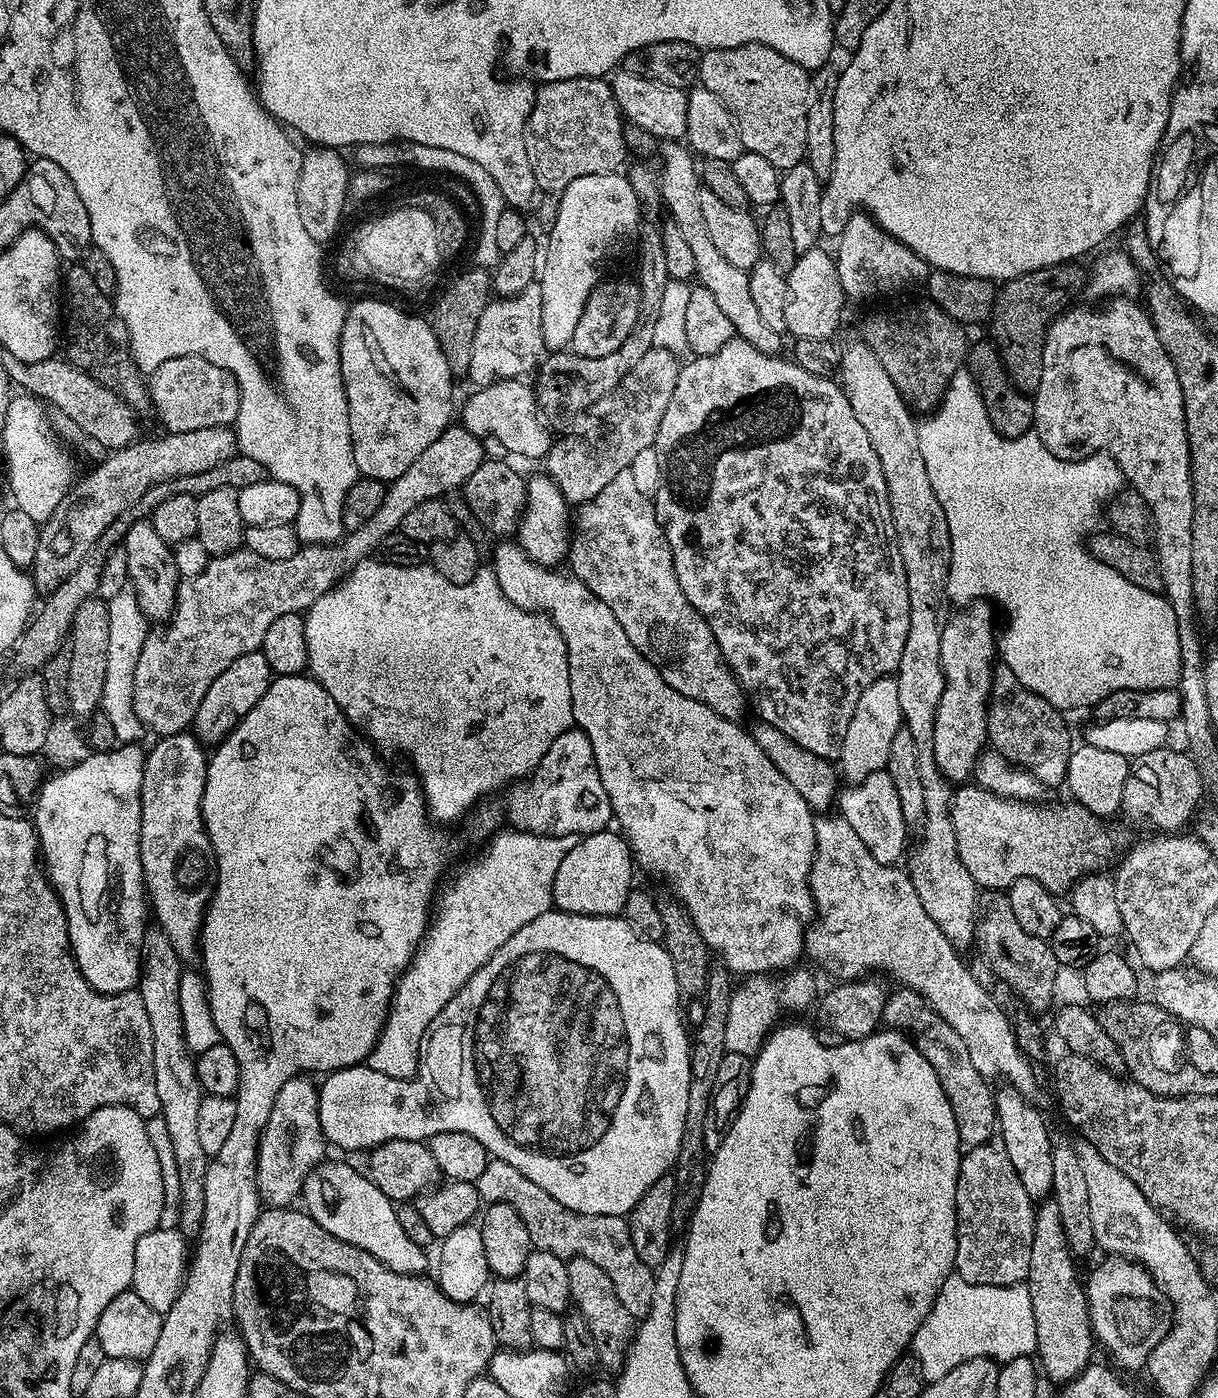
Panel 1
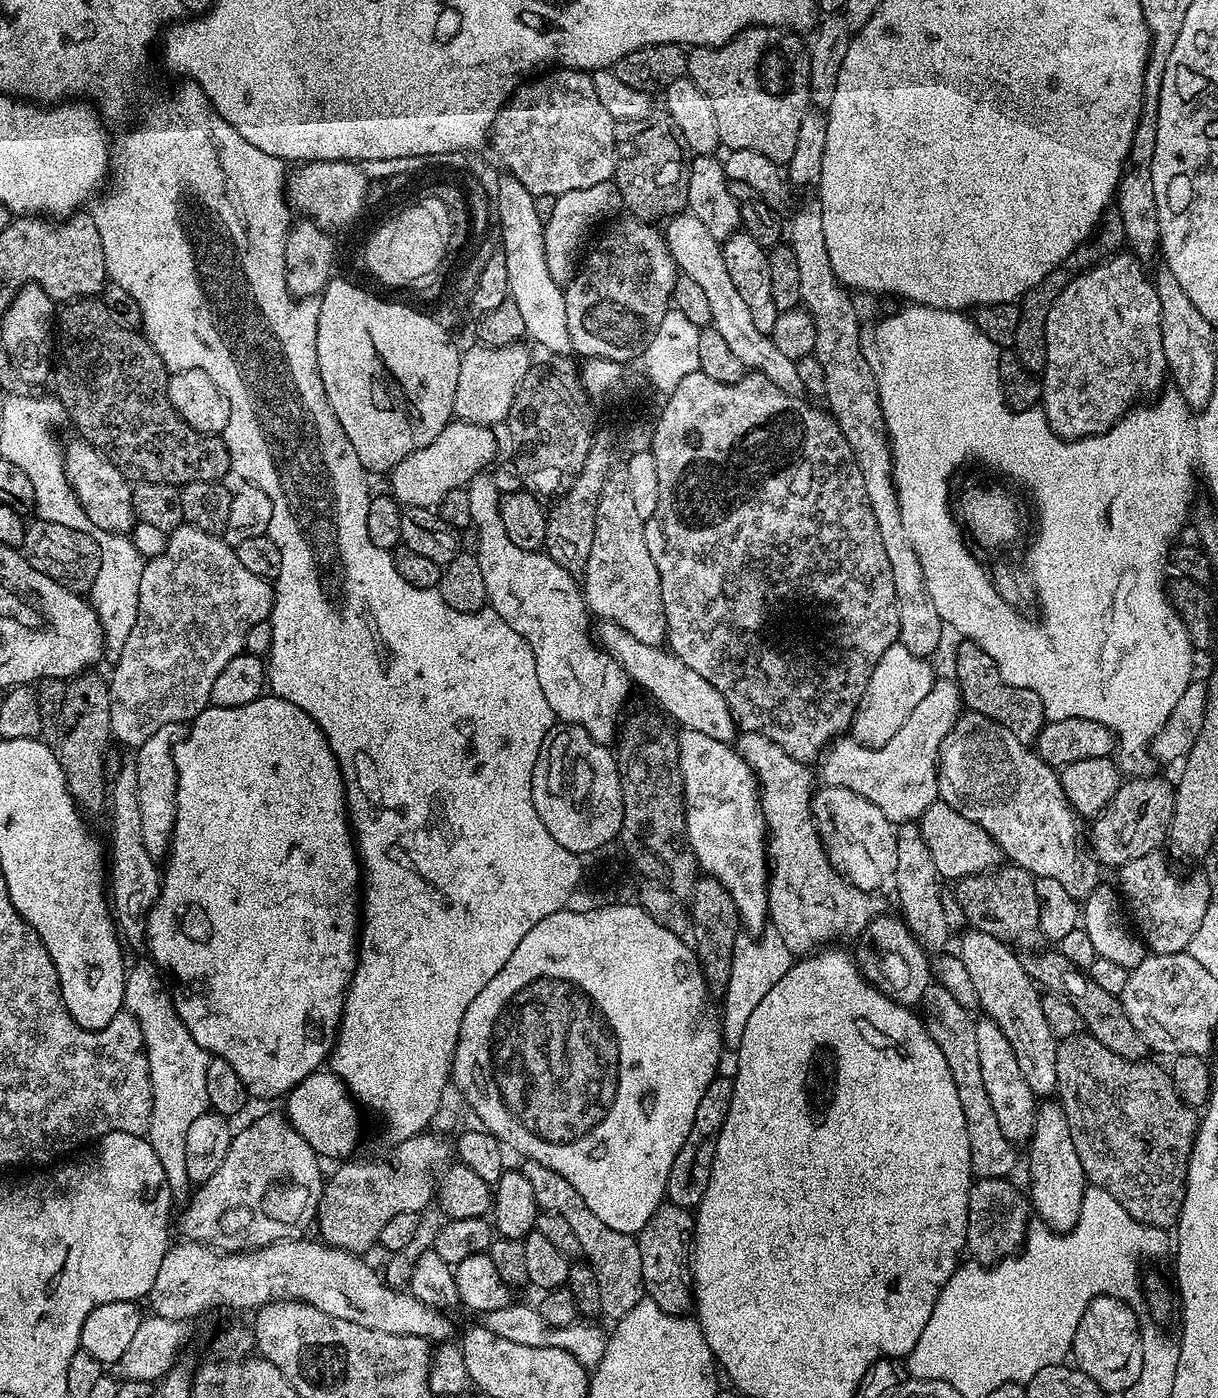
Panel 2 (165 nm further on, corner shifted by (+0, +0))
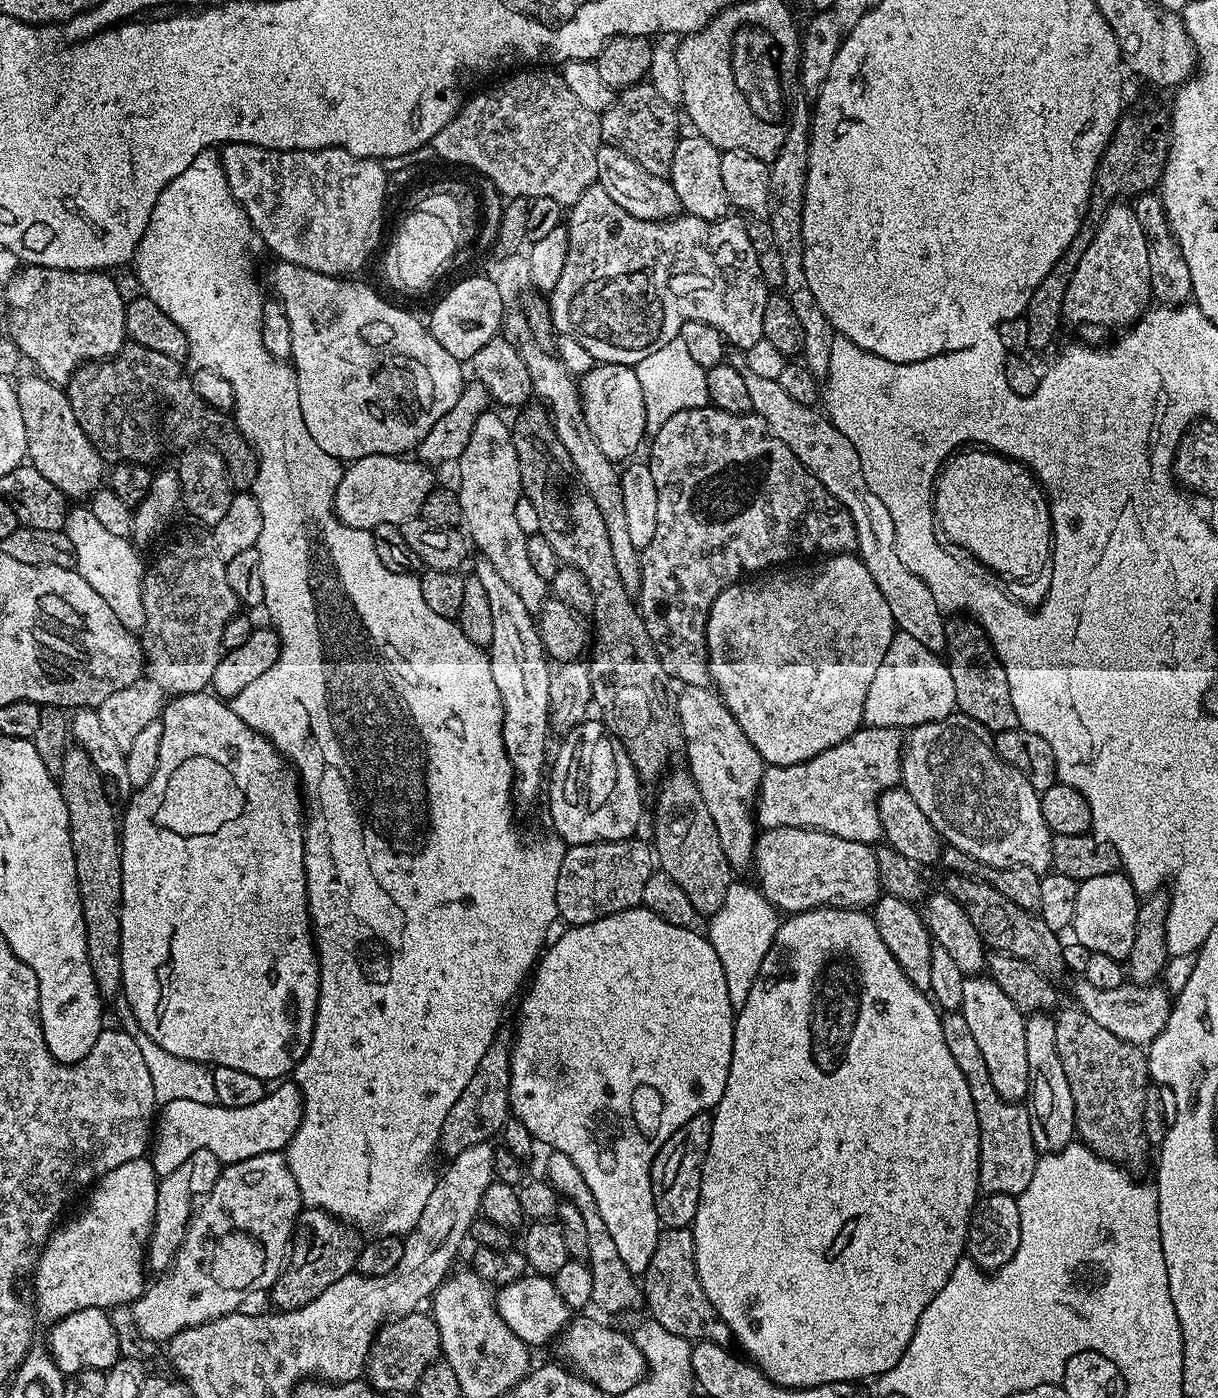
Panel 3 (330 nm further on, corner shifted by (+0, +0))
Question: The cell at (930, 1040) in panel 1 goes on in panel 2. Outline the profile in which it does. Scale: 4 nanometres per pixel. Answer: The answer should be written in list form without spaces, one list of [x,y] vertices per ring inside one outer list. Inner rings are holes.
[[[933,982],[926,986],[926,994],[922,994],[918,1015],[930,1038],[934,1038],[938,1050],[946,1054],[950,1078],[954,1078],[958,1102],[962,1102],[962,1114],[966,1114],[966,1138],[970,1138],[973,1173],[980,1178],[1011,1177],[1011,1172],[1016,1168],[1017,1149],[1002,1134],[998,1118],[994,1115],[994,1106],[990,1102],[990,1094],[986,1094],[986,1085],[982,1083],[982,1066],[978,1059],[978,1041],[974,1035],[976,1020],[973,1013],[966,1006],[962,1006],[954,998],[954,994],[946,990],[946,986]]]

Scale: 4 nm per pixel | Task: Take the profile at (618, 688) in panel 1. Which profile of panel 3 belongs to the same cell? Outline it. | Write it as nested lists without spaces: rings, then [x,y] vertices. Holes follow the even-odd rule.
[[[484,412],[478,422],[474,422],[470,442],[466,442],[466,450],[458,461],[460,519],[471,543],[480,547],[479,555],[498,570],[502,582],[509,584],[530,610],[538,610],[549,595],[550,584],[538,576],[534,566],[530,566],[530,558],[526,558],[526,531],[515,516],[516,507],[522,504],[518,454],[514,450],[509,421],[495,416],[494,412]]]

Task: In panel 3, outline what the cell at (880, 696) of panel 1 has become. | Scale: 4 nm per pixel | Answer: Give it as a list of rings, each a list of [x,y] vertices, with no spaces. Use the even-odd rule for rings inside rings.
[[[897,631],[890,642],[890,650],[886,650],[886,658],[882,658],[882,666],[878,666],[878,670],[874,674],[874,682],[870,682],[870,690],[866,690],[864,724],[870,728],[911,730],[917,728],[919,724],[951,716],[956,711],[954,678],[950,678],[947,663],[937,653],[922,646],[922,642],[910,638],[910,634]]]

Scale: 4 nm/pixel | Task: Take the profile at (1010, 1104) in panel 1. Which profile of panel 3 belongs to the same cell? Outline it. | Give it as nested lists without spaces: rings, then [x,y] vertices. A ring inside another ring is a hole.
[[[972,974],[965,979],[958,1010],[966,1018],[974,1038],[978,1041],[982,1058],[986,1061],[986,1070],[990,1070],[990,1082],[994,1082],[994,1090],[998,1090],[998,1094],[1002,1094],[1002,1098],[1009,1102],[1023,1101],[1030,1086],[1025,1013],[1021,1012],[988,974]]]

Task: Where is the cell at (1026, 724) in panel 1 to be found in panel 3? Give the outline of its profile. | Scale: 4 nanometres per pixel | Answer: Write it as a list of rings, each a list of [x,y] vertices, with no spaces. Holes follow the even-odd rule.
[[[960,614],[945,619],[944,652],[950,678],[954,678],[957,709],[963,715],[982,722],[982,726],[986,726],[993,734],[1019,728],[1014,702],[1010,702],[1010,682],[1006,682],[1006,670],[996,656],[992,643],[984,635],[982,626]]]

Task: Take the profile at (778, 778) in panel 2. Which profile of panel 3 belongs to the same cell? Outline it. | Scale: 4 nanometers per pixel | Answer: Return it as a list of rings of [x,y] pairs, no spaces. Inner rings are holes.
[[[684,686],[679,689],[676,698],[676,709],[684,735],[683,755],[688,756],[686,767],[692,773],[698,790],[702,790],[702,798],[706,801],[706,810],[710,810],[710,818],[714,818],[714,826],[718,826],[718,838],[722,842],[722,850],[732,863],[733,869],[749,867],[754,856],[754,841],[758,835],[750,805],[757,799],[760,783],[764,777],[765,763],[751,742],[742,734],[742,726],[730,714],[730,710],[720,699],[719,692],[711,687]]]

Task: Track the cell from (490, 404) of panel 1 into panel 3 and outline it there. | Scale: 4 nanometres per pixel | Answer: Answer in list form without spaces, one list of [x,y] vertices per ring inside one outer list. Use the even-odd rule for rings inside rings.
[[[367,456],[351,461],[341,471],[336,487],[334,515],[351,528],[367,528],[383,524],[403,524],[419,517],[426,494],[437,487],[438,480],[431,467],[419,459],[398,456]]]

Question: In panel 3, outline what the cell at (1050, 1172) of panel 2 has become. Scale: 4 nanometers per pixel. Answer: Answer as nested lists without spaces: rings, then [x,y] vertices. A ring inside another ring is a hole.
[[[1047,1011],[1031,1013],[1025,1019],[1026,1059],[1030,1062],[1030,1086],[1026,1107],[1030,1114],[1030,1135],[1034,1137],[1037,1153],[1047,1154],[1062,1150],[1073,1143],[1076,1136],[1076,1111],[1070,1082],[1066,1082],[1066,1069],[1058,1058],[1058,1034],[1055,1015]]]

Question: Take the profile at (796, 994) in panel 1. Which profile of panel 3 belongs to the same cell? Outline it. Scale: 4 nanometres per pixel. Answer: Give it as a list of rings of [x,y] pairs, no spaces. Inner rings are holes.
[[[732,883],[730,890],[726,890],[726,902],[722,902],[720,909],[707,921],[706,929],[708,940],[714,946],[714,954],[718,954],[718,962],[722,962],[726,991],[736,1010],[743,1006],[750,995],[750,986],[754,986],[754,978],[758,978],[762,960],[766,954],[770,954],[770,946],[782,923],[777,909],[760,893],[759,887],[749,884]]]

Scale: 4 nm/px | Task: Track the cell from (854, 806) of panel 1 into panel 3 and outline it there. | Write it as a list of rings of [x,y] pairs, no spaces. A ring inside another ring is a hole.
[[[765,828],[754,841],[755,883],[772,907],[784,914],[809,912],[811,908],[859,908],[867,909],[875,905],[882,895],[878,862],[873,845],[854,842],[850,838],[840,838],[817,828]]]

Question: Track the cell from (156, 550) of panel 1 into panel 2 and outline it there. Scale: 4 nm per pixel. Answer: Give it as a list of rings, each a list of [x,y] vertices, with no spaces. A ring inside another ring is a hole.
[[[82,438],[75,439],[65,445],[64,466],[68,482],[73,487],[84,512],[98,528],[118,534],[131,533],[137,522],[131,481],[92,444]]]

